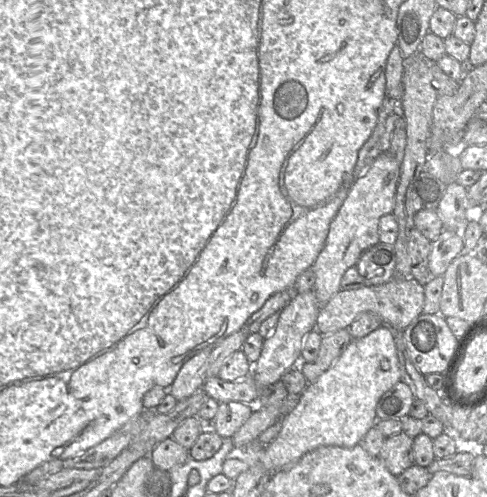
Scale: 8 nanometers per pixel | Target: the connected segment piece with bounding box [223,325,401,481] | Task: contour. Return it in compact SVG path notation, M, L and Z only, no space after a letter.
M386 325L362 338L352 339L333 365L300 394L296 407L284 417L277 438L264 449L234 453L223 463L223 473L235 481L250 467L250 461L260 461L275 473L289 469L303 455L322 446L354 447L378 420L376 407L382 395L399 381L396 343Z

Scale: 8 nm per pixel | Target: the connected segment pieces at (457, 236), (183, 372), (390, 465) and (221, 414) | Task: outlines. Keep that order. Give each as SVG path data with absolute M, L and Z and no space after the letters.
M444 229L431 241L429 268L434 276L443 275L449 264L464 252L464 241L461 231Z
M212 348L203 349L183 364L168 389L177 401L188 398L203 388L211 351Z
M401 431L385 439L379 458L386 468L397 477L414 464L412 446L413 438Z
M222 402L216 413L216 432L223 438L232 438L239 428L249 419L254 404L243 402Z

